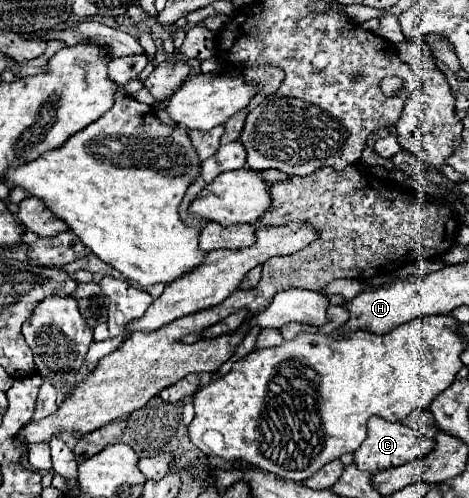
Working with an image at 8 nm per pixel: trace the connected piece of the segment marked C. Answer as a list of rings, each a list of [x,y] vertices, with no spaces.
[[[371,417],[369,423],[367,423],[367,439],[361,443],[361,447],[353,453],[355,457],[355,465],[361,469],[361,471],[367,471],[367,473],[377,473],[381,469],[389,469],[389,467],[399,467],[399,465],[405,465],[421,455],[427,455],[433,451],[435,443],[431,439],[427,439],[423,433],[403,425],[403,423],[389,423],[381,417]]]

